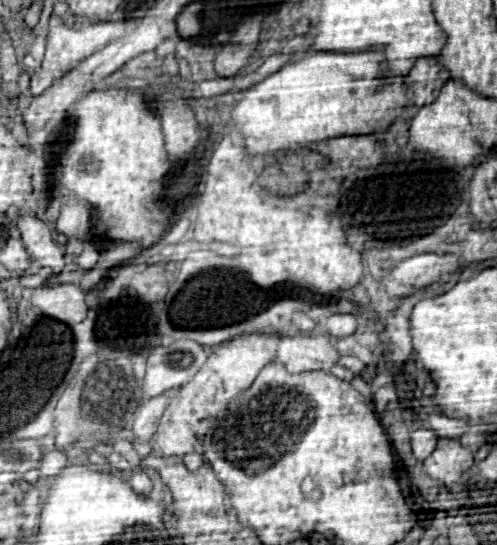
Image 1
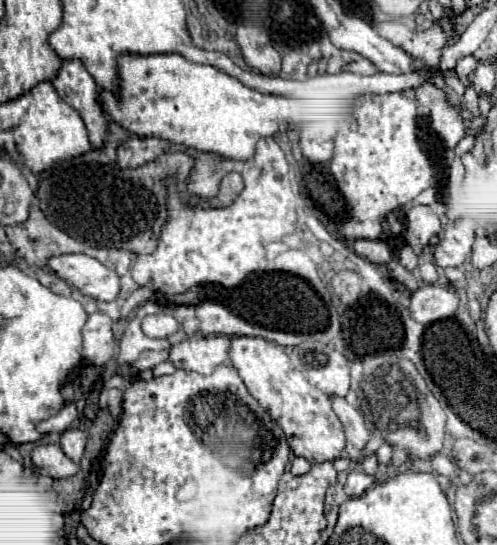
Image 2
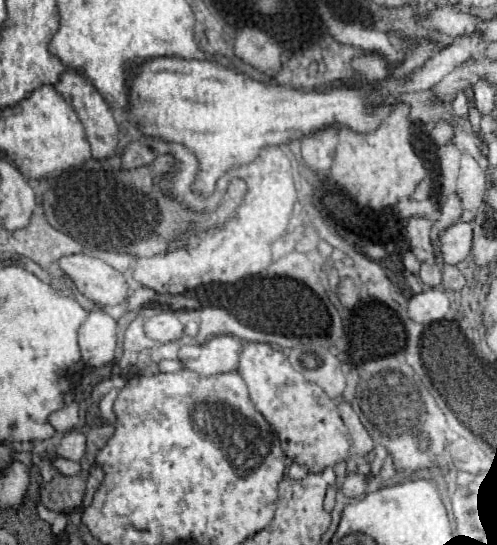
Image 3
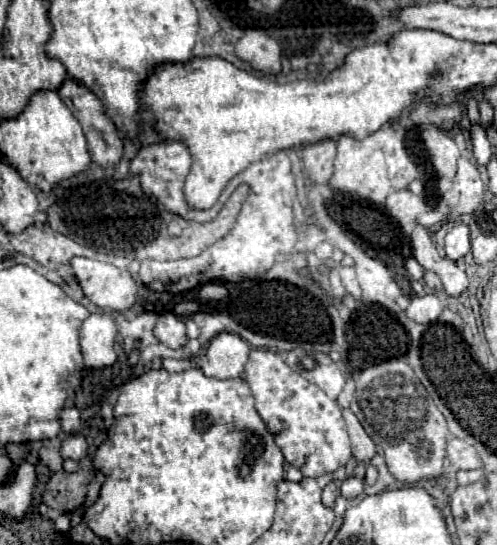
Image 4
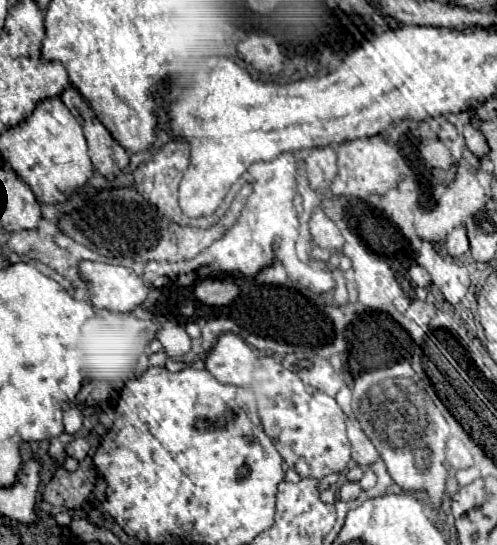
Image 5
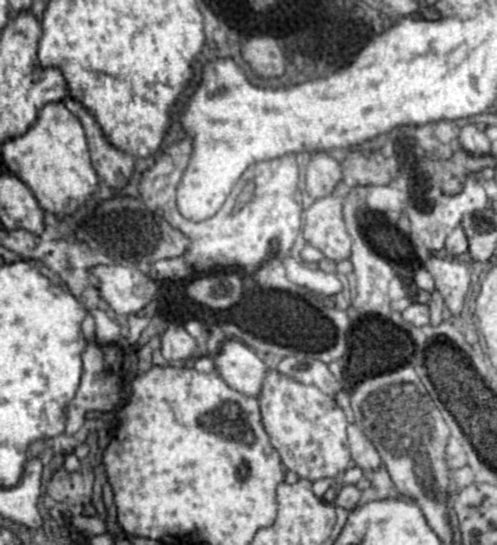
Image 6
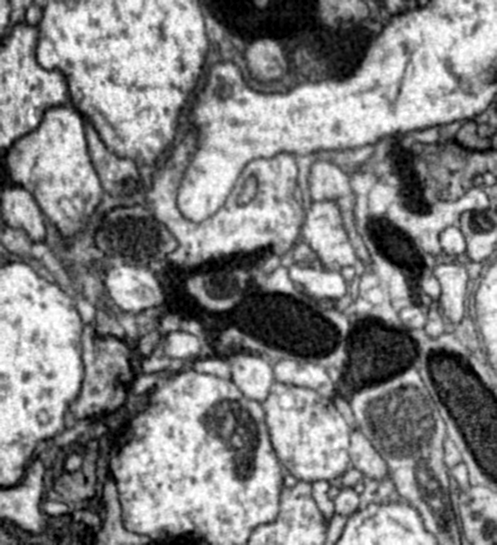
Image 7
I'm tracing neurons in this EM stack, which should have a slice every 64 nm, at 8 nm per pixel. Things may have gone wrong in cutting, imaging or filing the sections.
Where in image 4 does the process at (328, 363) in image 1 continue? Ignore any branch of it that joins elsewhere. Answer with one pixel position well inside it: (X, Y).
(226, 357)

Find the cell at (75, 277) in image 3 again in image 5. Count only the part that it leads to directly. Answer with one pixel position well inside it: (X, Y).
(113, 287)

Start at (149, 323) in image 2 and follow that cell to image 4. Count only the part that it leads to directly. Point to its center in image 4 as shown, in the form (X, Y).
(169, 330)

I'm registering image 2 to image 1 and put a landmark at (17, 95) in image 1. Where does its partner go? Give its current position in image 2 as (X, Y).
(479, 95)

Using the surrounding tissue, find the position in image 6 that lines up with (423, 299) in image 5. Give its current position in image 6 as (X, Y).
(423, 299)

